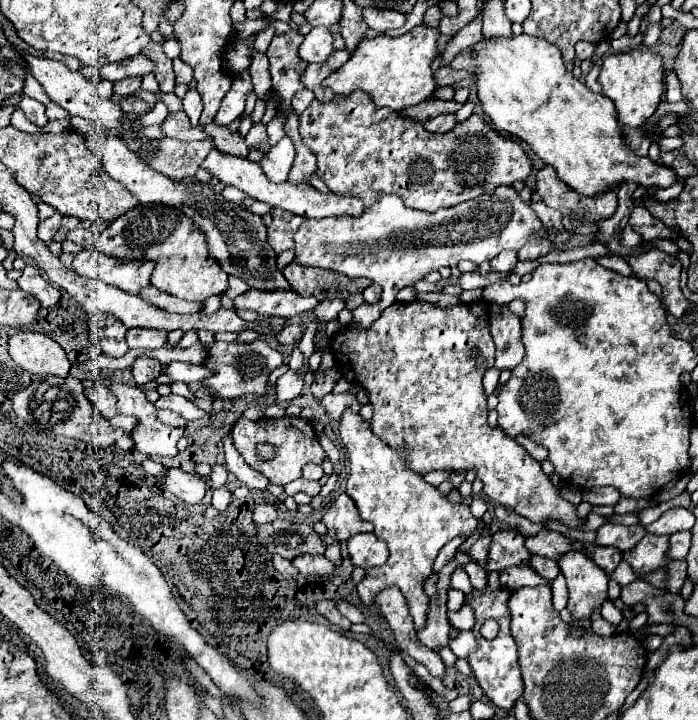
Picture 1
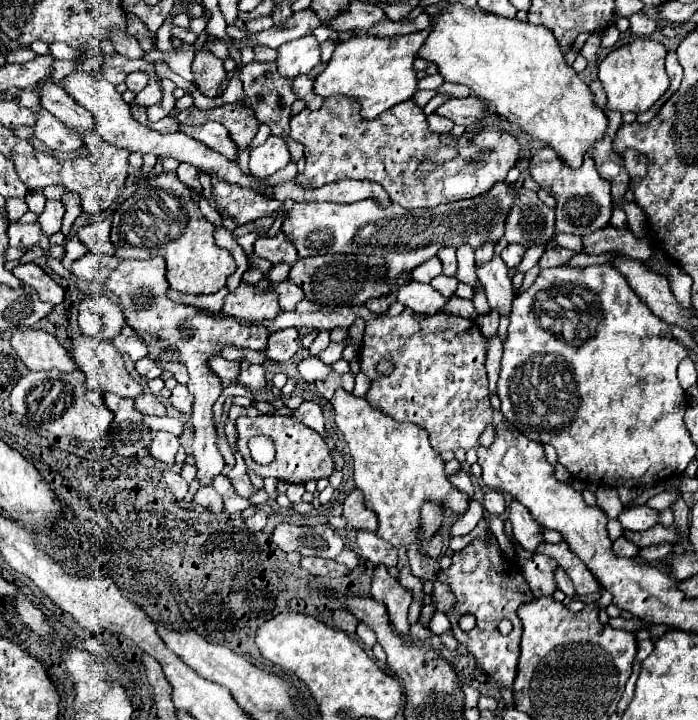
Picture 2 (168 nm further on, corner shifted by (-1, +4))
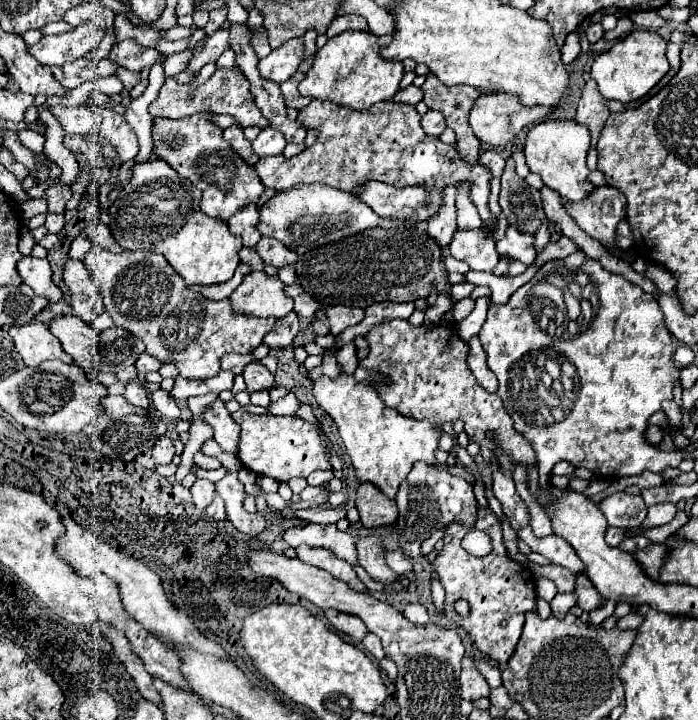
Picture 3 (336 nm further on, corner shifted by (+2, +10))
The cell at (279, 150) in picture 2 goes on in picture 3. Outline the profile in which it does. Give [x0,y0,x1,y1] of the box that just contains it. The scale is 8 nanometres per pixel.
[253,126,285,156]

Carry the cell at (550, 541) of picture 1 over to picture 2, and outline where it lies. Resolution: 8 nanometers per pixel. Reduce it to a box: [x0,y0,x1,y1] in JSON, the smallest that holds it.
[508,500,542,550]

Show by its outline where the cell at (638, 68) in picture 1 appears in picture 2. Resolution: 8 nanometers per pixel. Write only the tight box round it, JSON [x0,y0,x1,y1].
[598,38,670,112]

